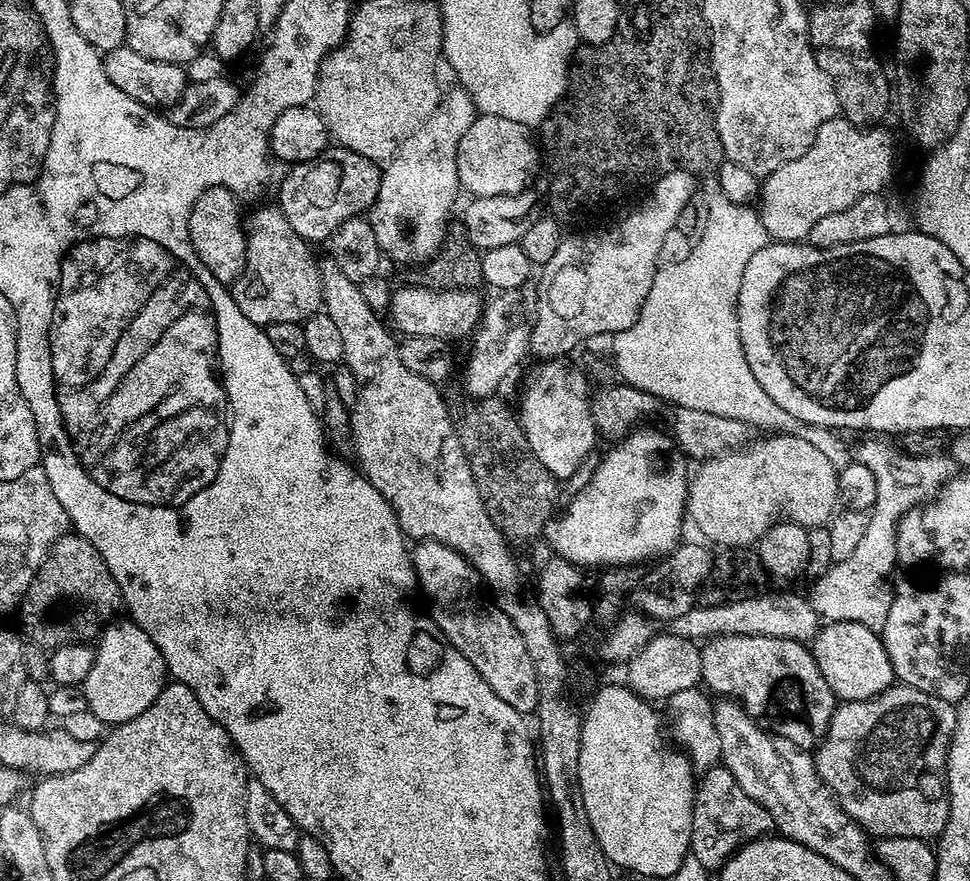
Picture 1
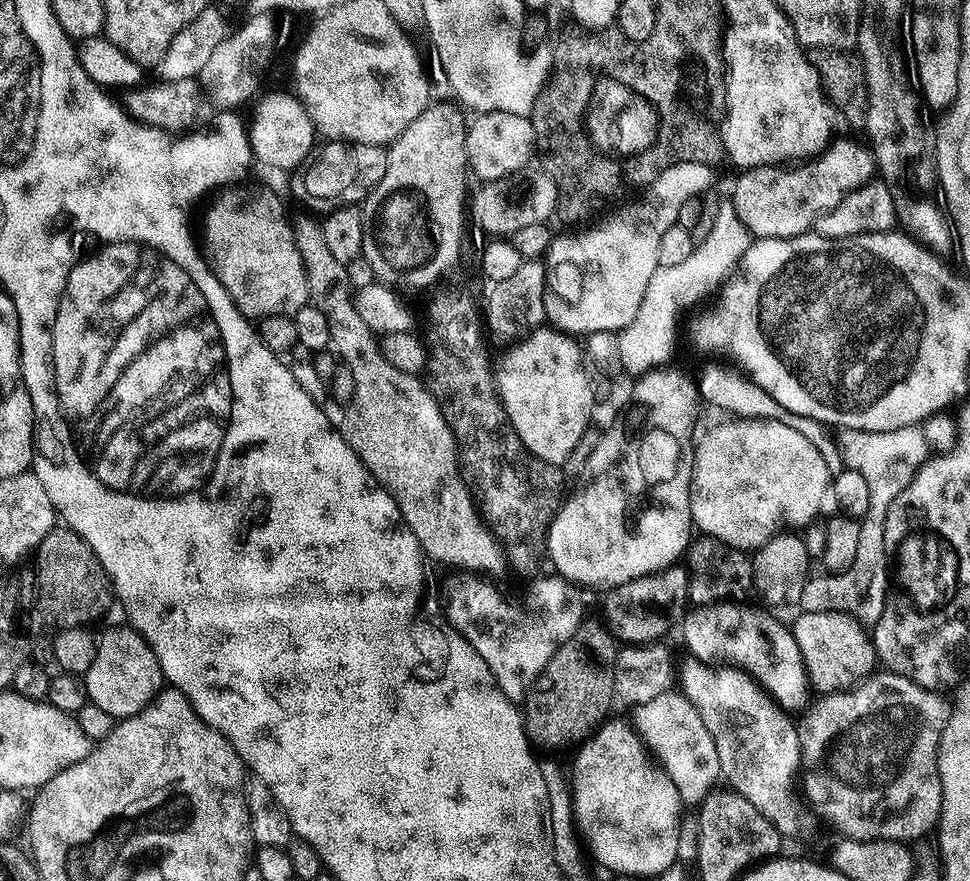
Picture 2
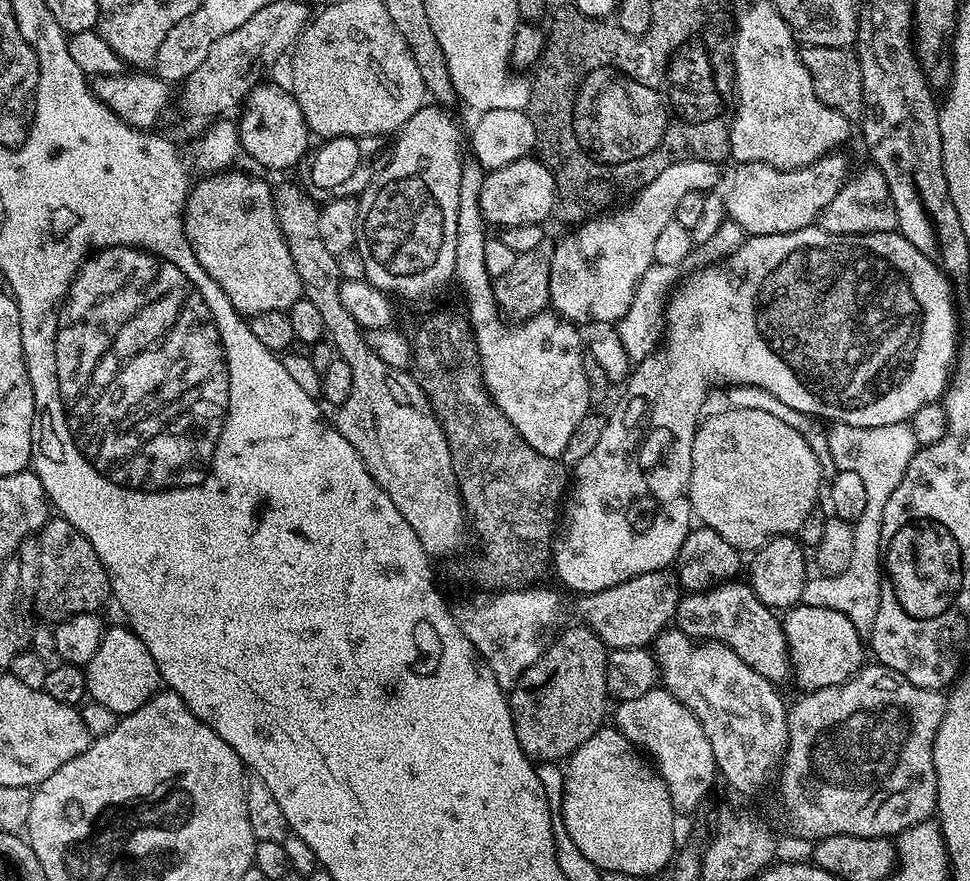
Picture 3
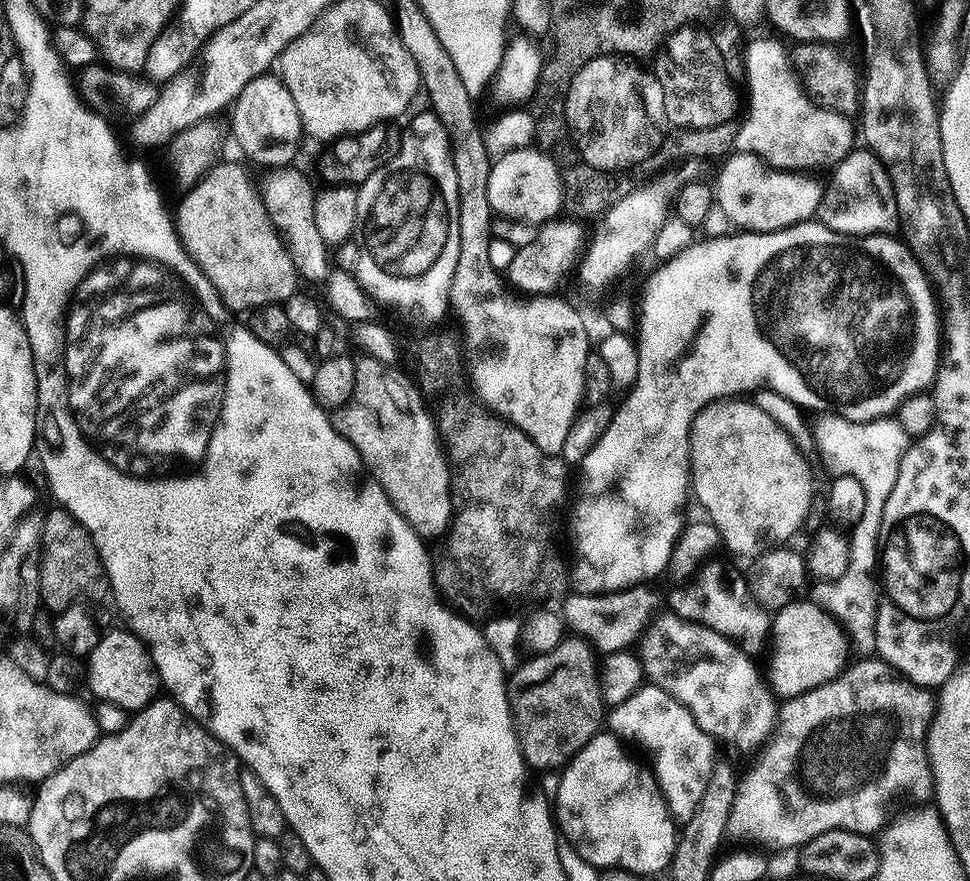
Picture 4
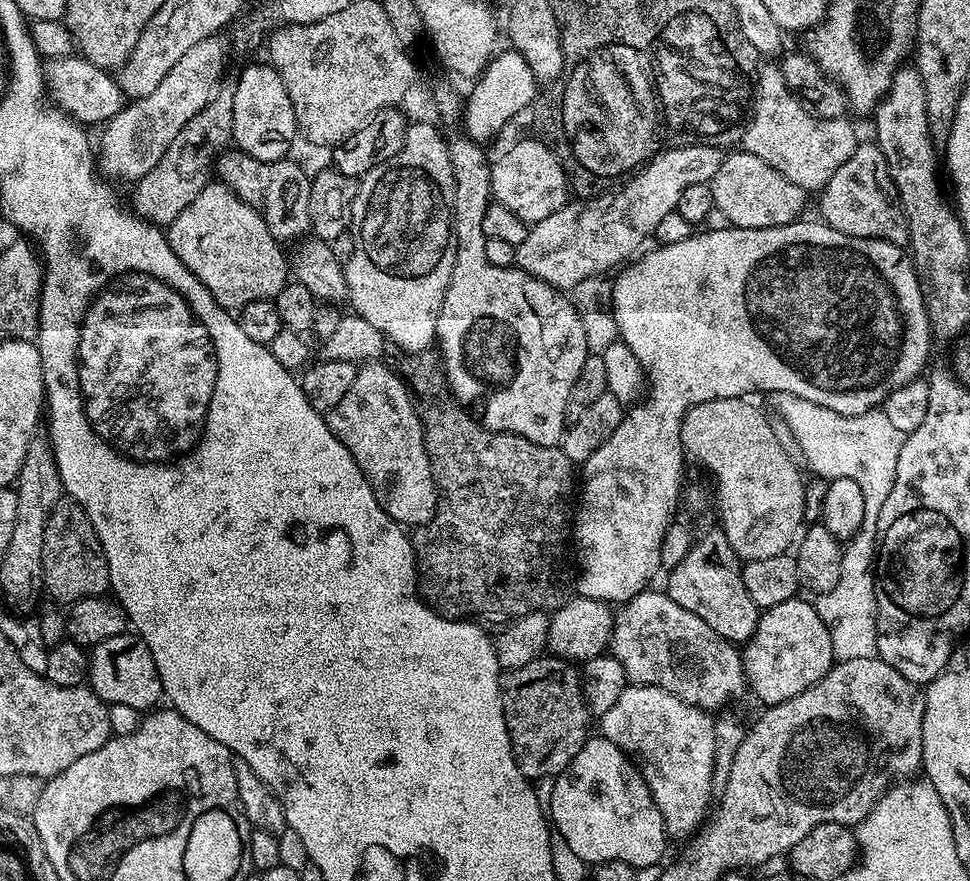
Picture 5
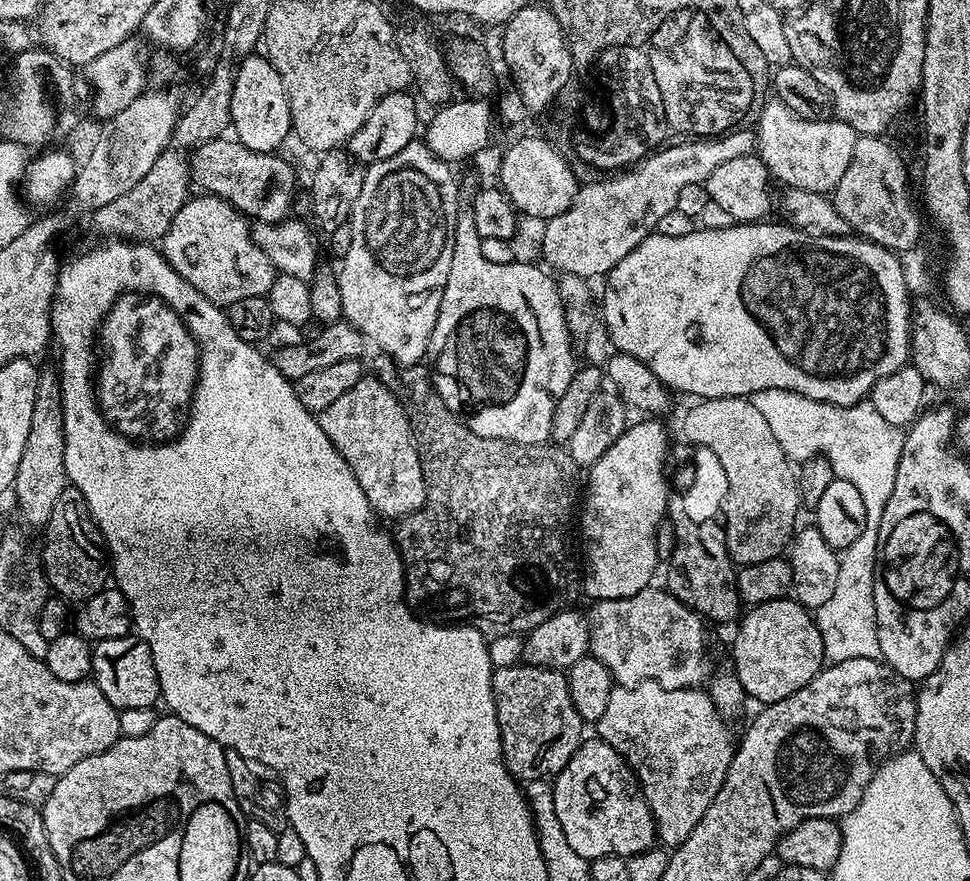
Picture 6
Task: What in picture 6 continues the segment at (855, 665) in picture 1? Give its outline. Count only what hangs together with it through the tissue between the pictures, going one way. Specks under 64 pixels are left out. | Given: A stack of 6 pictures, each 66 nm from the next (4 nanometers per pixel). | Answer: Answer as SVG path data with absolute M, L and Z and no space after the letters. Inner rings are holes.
M795 598L749 607L739 617L735 628L730 663L736 668L745 697L752 699L753 696L757 705L767 706L790 698L794 690L802 690L802 686L825 667L822 634L816 625L816 617Z

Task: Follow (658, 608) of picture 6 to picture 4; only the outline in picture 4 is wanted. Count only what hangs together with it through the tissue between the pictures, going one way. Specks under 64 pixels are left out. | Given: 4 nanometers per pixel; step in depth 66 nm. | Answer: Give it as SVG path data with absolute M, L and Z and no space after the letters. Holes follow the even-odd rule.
M671 610L662 612L652 616L638 637L638 657L641 667L644 668L645 681L651 687L666 690L666 694L670 694L679 704L689 708L694 722L698 722L698 726L702 726L702 730L717 741L730 740L742 751L750 751L749 753L757 746L763 745L775 725L778 704L762 679L761 669L760 672L756 669L756 664L752 661L755 659L722 634L701 624L695 624L692 620L675 616Z

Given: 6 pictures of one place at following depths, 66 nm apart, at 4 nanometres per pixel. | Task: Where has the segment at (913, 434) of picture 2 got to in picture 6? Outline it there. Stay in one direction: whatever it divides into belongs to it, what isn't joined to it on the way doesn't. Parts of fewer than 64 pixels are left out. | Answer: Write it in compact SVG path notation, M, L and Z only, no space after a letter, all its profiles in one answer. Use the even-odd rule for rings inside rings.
M767 388L758 390L750 397L753 406L762 414L762 419L770 425L774 438L778 438L778 446L787 454L789 461L803 462L813 460L815 456L823 456L830 462L832 475L838 479L852 482L862 500L865 502L865 528L850 546L839 553L838 582L834 586L834 594L830 599L822 602L820 608L815 609L816 625L822 634L824 658L829 665L838 662L850 662L850 658L881 659L878 646L878 626L876 625L876 611L874 610L874 574L876 573L876 557L880 555L880 523L882 510L886 510L886 502L890 502L890 493L894 491L894 474L898 474L898 458L902 458L904 432L895 428L870 402L854 404L850 408L843 408L825 400L806 398L790 390Z

